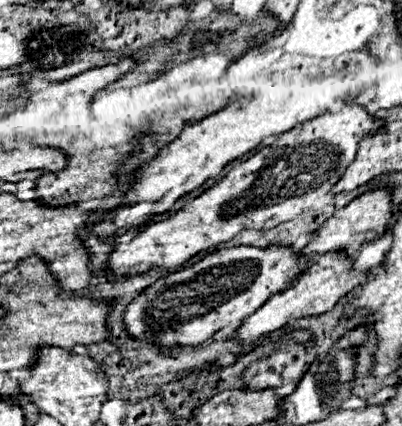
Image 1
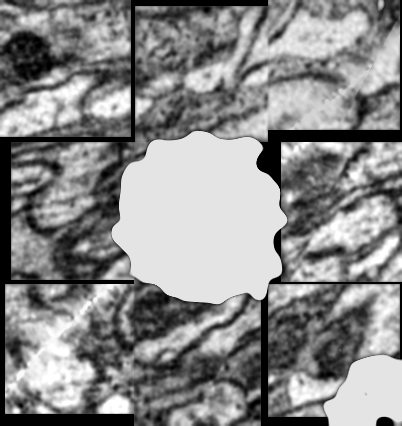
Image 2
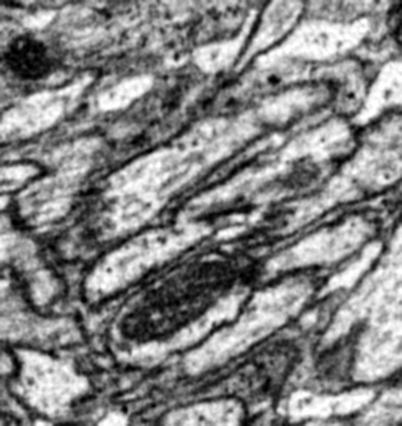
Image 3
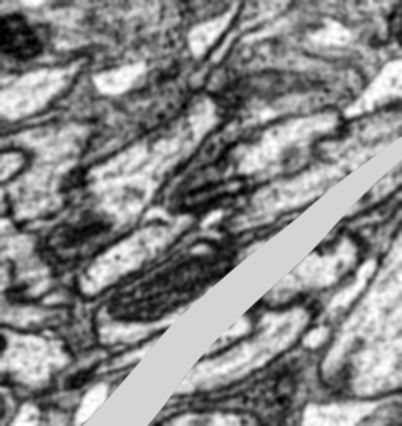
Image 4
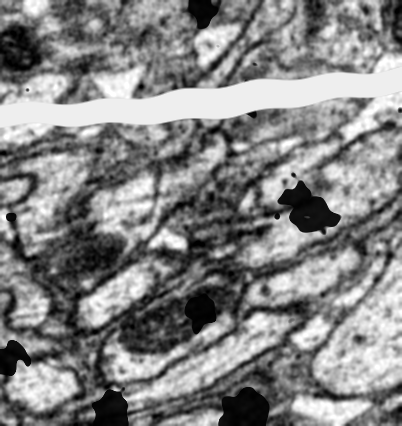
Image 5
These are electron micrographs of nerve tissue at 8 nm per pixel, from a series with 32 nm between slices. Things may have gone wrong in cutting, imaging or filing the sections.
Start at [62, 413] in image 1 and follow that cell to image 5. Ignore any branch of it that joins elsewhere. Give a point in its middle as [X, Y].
[41, 389]

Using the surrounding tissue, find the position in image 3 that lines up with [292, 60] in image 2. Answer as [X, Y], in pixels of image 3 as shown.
[301, 62]

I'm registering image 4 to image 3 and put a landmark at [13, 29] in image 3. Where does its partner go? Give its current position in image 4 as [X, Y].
[9, 5]

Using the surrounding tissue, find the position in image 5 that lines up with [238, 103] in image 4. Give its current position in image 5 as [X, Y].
[253, 138]

